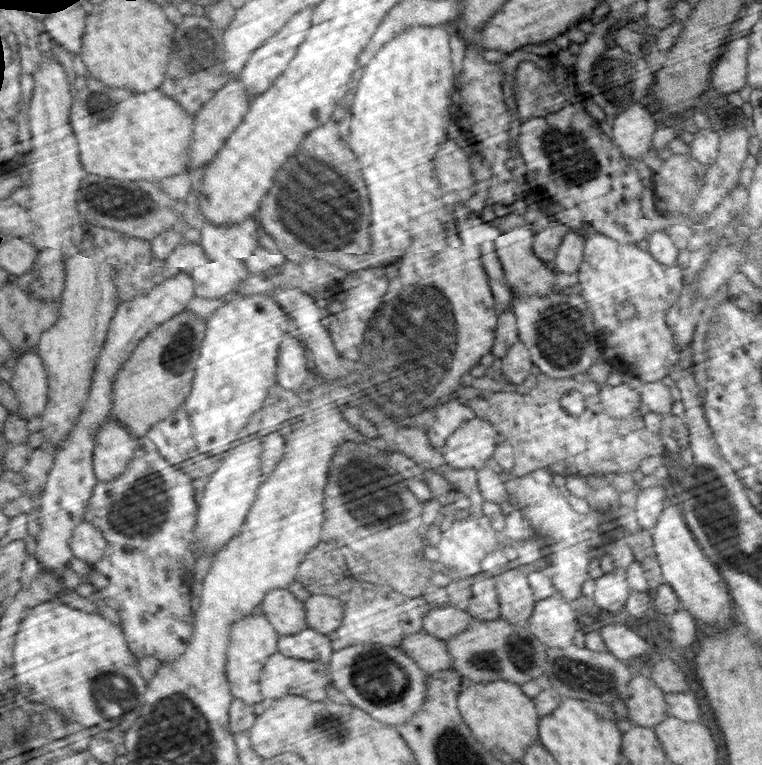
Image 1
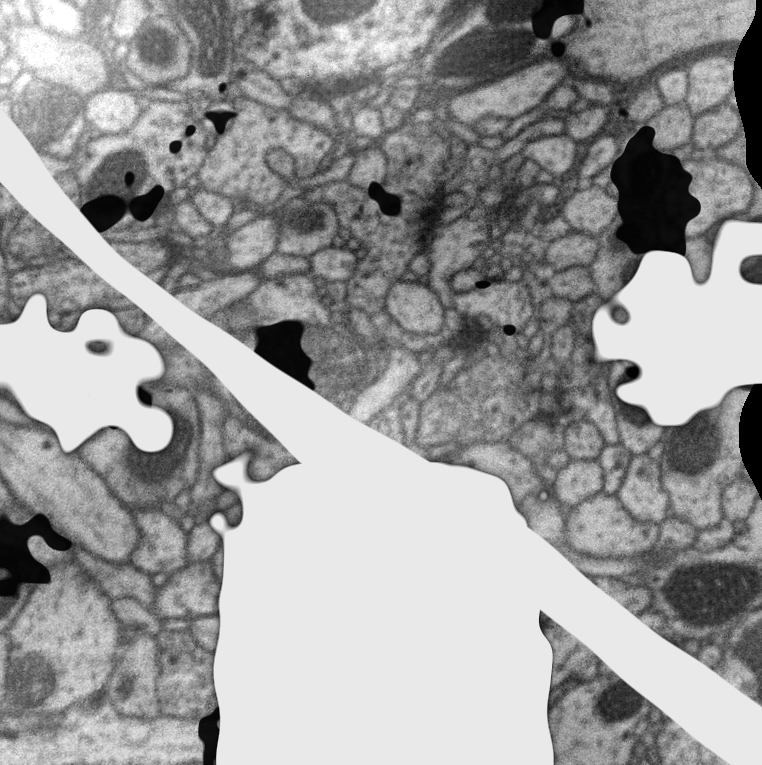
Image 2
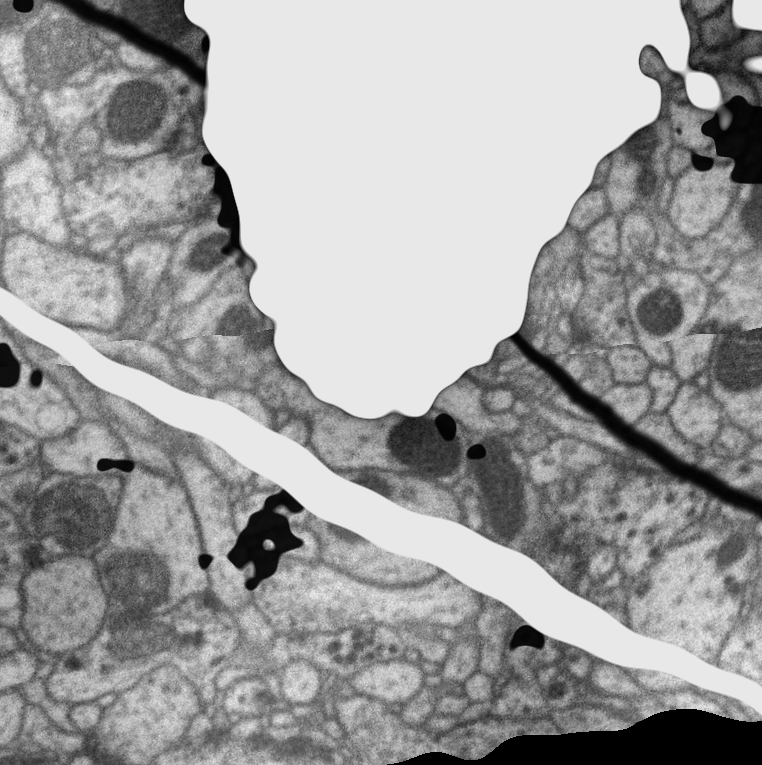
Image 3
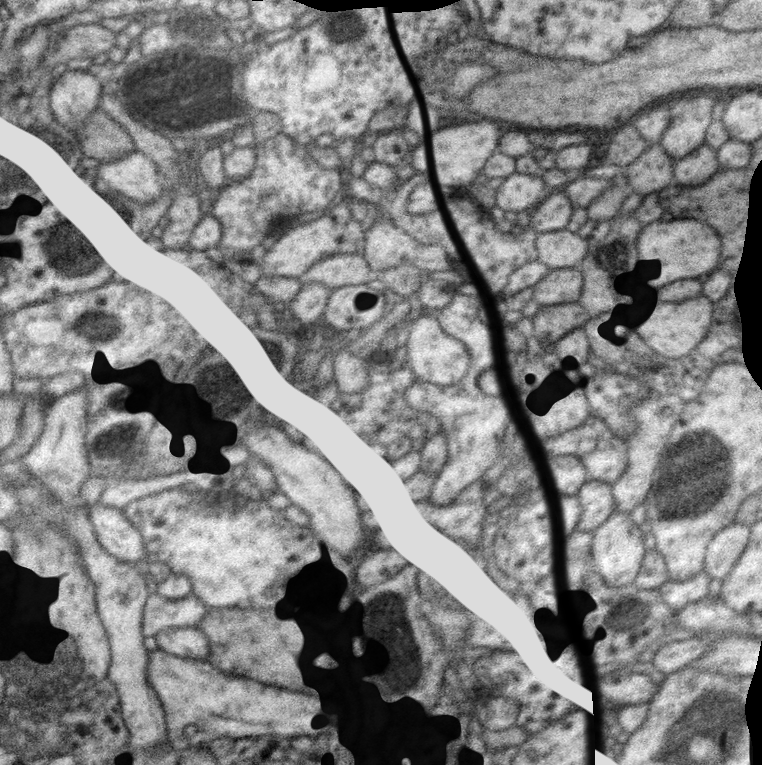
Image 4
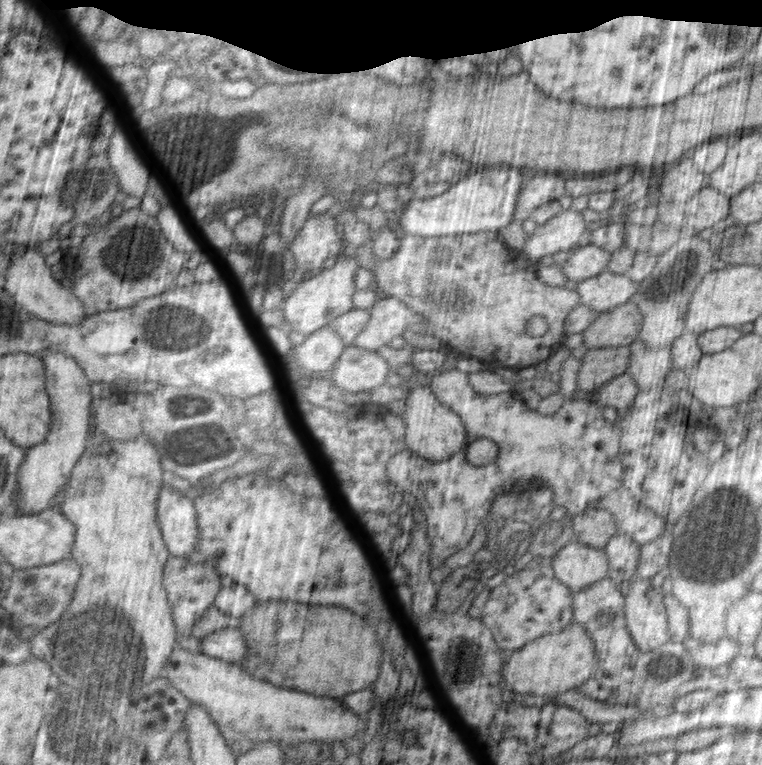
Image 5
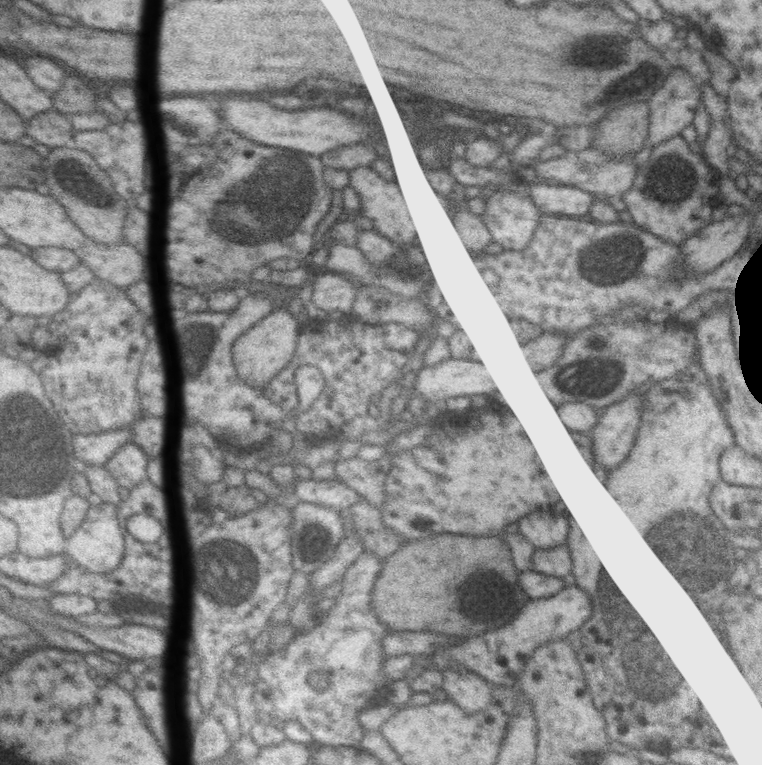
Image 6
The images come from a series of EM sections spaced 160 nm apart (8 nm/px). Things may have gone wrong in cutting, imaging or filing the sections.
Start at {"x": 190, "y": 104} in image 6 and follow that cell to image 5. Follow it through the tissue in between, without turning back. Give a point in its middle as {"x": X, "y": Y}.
{"x": 535, "y": 192}

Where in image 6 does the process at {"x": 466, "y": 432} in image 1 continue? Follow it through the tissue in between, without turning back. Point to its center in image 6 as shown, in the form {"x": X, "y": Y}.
{"x": 264, "y": 349}

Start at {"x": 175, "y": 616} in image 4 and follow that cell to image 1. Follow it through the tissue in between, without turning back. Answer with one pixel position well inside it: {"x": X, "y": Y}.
{"x": 218, "y": 271}

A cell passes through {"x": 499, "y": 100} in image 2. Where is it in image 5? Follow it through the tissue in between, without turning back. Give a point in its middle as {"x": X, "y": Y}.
{"x": 483, "y": 202}

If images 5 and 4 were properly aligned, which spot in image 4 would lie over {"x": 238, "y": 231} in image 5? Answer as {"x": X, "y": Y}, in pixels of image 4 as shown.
{"x": 234, "y": 173}

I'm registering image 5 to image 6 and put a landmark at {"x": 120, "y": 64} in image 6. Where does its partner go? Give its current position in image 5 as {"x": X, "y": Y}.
{"x": 645, "y": 138}

